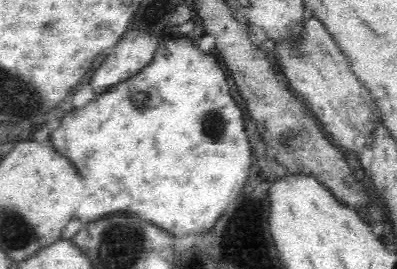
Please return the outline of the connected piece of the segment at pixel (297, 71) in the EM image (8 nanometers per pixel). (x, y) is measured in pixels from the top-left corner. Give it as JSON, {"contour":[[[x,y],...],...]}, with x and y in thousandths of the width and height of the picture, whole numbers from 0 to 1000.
{"contour":[[[771,59],[776,164],[761,164],[756,216],[743,212],[738,186],[695,171],[693,227],[705,234],[741,346],[766,364],[766,394],[786,439],[806,457],[804,472],[816,491],[831,498],[836,528],[909,591],[917,565],[935,558],[940,491],[957,461],[957,416],[937,383],[927,338],[912,327],[909,305],[889,275],[884,245],[826,115],[791,74],[793,67]]]}

